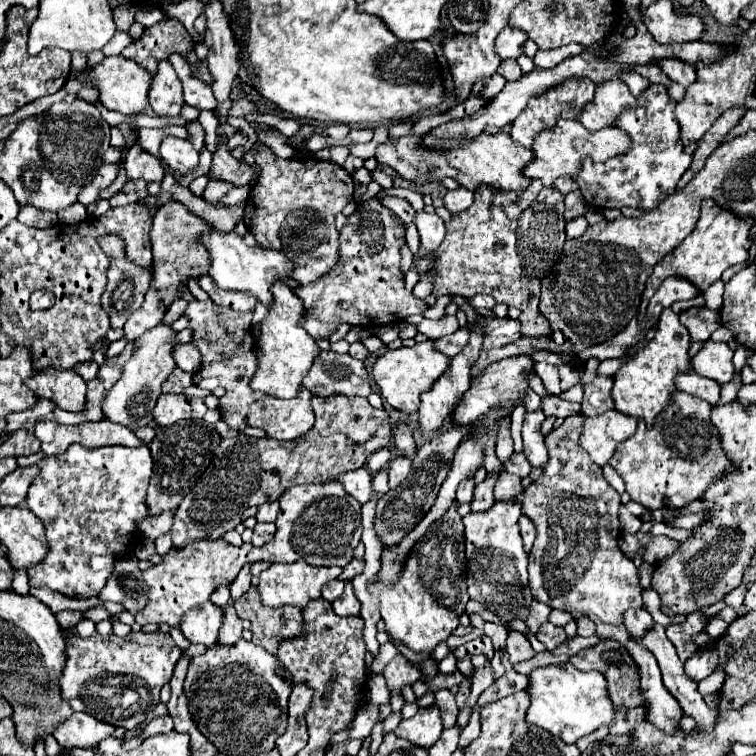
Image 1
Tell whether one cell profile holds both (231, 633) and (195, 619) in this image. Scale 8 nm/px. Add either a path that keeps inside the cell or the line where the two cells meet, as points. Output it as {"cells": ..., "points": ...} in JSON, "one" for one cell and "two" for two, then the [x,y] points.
{"cells":"two","points":[[218,643],[218,632],[222,625],[221,607]]}

